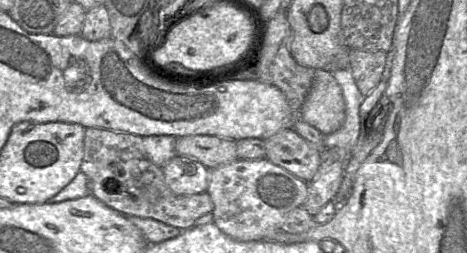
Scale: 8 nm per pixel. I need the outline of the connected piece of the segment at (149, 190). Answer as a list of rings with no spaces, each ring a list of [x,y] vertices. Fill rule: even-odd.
[[[85,128],[80,172],[89,179],[90,192],[95,198],[125,216],[154,219],[183,231],[214,209],[207,192],[175,195],[165,183],[162,168],[149,160],[142,137],[131,133]]]

